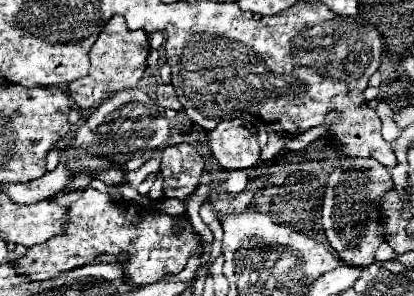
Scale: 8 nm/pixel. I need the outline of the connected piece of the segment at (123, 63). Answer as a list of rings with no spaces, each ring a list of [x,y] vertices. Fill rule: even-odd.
[[[113,16],[109,24],[105,24],[103,32],[99,34],[97,42],[93,44],[89,58],[91,58],[91,70],[87,76],[73,80],[71,86],[71,98],[81,110],[93,110],[97,108],[105,98],[113,96],[111,92],[135,88],[141,80],[145,68],[147,68],[147,54],[149,48],[129,48],[129,28],[125,24],[123,16]]]

